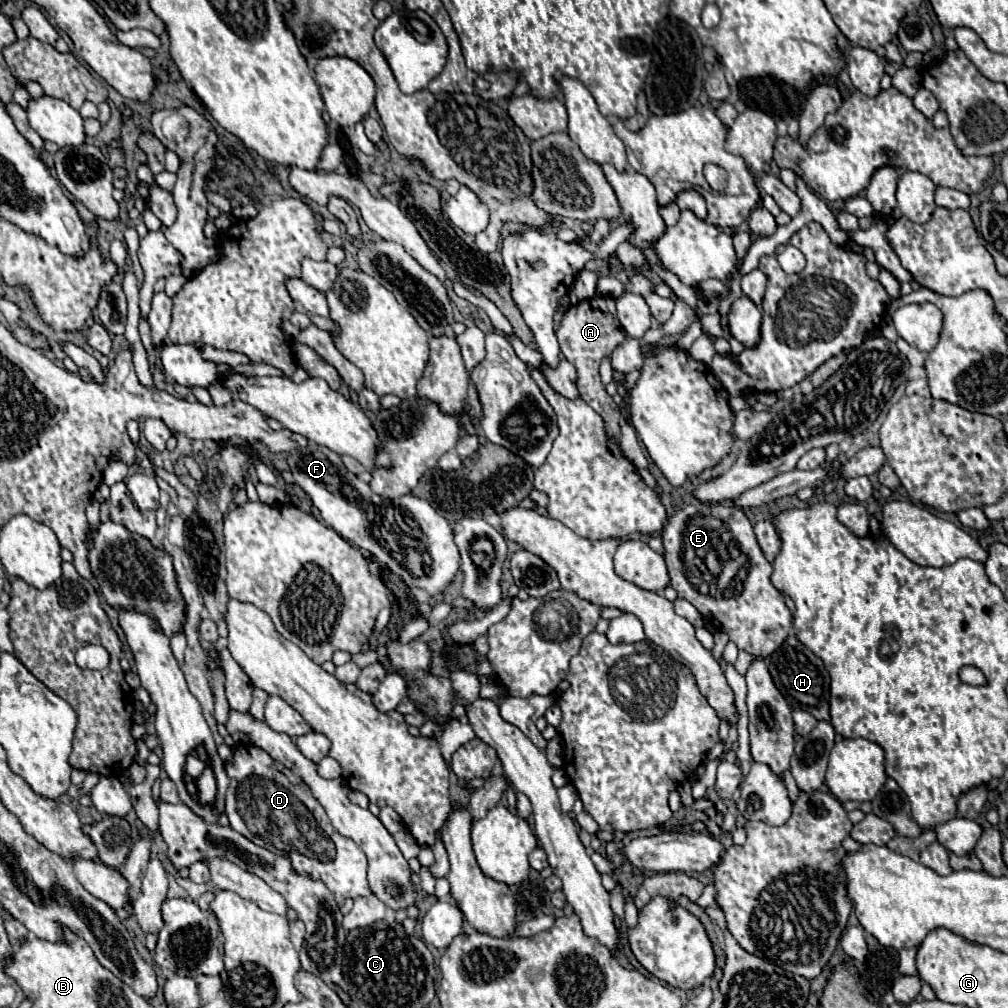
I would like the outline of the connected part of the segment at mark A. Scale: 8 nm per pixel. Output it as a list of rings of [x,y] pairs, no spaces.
[[[610,297],[586,299],[578,305],[568,307],[562,317],[560,329],[556,331],[562,353],[576,355],[576,359],[602,359],[604,355],[610,355],[625,336],[626,332],[614,313],[614,299]]]

